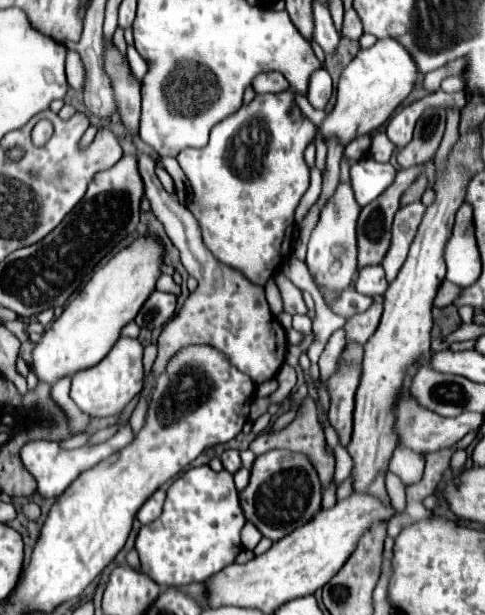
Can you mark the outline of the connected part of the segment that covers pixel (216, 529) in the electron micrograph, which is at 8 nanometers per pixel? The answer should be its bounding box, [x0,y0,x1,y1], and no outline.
[136,465,246,587]

